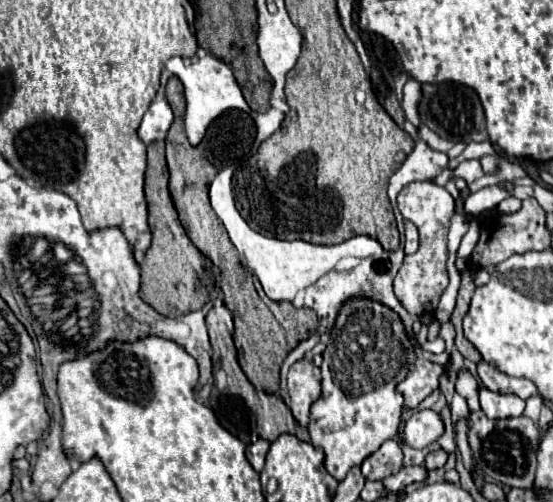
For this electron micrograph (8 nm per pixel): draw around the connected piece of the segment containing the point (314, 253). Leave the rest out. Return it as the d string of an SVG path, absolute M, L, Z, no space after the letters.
M228 165L223 171L217 173L217 177L211 183L211 207L215 209L217 217L221 219L221 223L225 225L231 243L235 246L239 253L245 255L247 267L257 275L265 295L273 301L293 301L297 291L307 289L309 285L313 285L319 275L325 275L331 271L333 263L341 257L353 255L353 257L381 257L383 255L383 247L367 237L367 235L357 235L345 243L339 245L313 245L313 243L305 243L305 241L281 241L281 239L269 239L263 237L259 233L255 233L245 219L239 215L237 207L235 207L235 197L233 197L232 177L236 170L235 165Z

